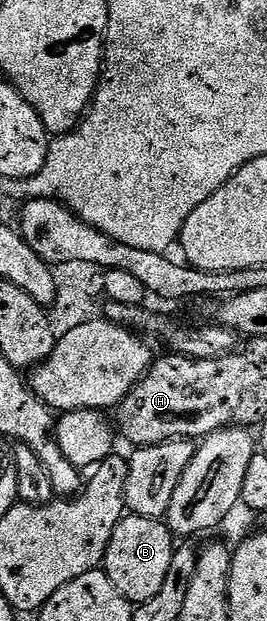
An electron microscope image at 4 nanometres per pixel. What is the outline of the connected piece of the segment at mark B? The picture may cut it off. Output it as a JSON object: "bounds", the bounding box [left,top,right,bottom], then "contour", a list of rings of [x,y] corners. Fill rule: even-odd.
{"bounds":[102,515,174,603],"contour":[[[125,515],[110,539],[102,568],[126,600],[139,603],[154,599],[166,580],[166,571],[170,571],[173,548],[174,534],[163,520]]]}

